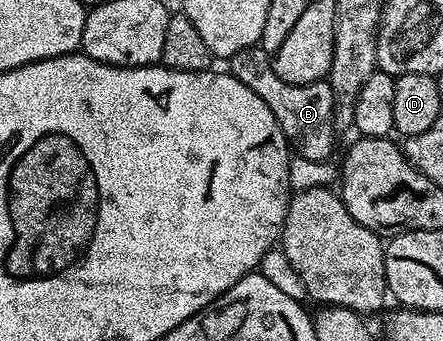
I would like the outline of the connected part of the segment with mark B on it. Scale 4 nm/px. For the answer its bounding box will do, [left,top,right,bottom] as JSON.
[228,45,336,163]

